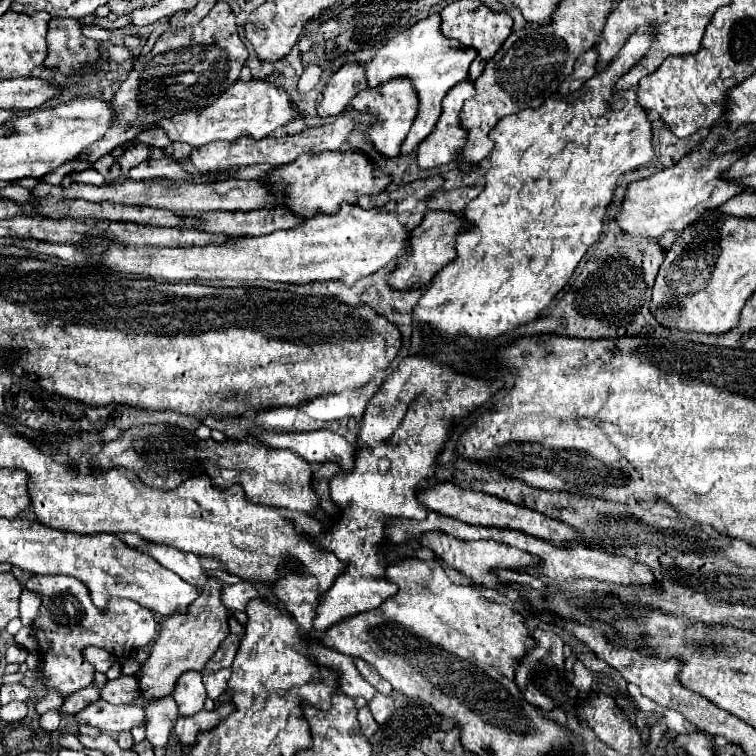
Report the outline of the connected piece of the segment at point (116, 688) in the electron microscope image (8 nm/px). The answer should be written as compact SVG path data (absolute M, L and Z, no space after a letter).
M137 675L131 677L117 677L113 681L109 681L103 689L101 689L101 699L113 703L113 705L131 705L131 703L139 703L139 683L137 683Z

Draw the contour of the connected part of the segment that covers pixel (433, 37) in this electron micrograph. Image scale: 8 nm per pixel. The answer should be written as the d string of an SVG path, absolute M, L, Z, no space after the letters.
M439 13L429 15L427 19L415 23L413 27L405 29L403 33L395 35L391 41L387 41L375 57L365 65L367 73L367 87L375 89L391 79L411 79L413 89L419 99L419 111L417 117L411 125L411 131L407 133L403 145L401 145L401 155L411 155L415 147L433 131L439 115L441 115L441 101L451 91L457 83L461 83L467 77L469 65L475 59L475 49L449 49L449 39L441 35L441 17Z

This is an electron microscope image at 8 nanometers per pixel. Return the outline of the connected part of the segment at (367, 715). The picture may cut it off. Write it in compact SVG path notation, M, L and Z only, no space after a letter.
M369 707L359 709L359 723L361 723L361 731L365 737L371 737L377 731L377 721L373 719Z

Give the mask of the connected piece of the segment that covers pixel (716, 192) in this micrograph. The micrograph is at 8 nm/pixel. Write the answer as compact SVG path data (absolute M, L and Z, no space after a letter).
M725 123L715 125L711 129L709 137L701 143L701 149L695 149L693 153L683 157L677 165L657 171L657 173L649 175L647 179L641 179L627 187L621 209L615 215L617 225L623 229L623 233L627 233L631 237L659 237L665 231L681 233L685 227L695 223L697 217L703 215L705 211L713 211L727 199L739 195L743 191L743 187L723 181L721 173L727 171L743 155L743 151L715 155L713 145L715 145L715 141L721 141L721 137L723 137L723 141L735 141L741 137L751 139L749 135L751 133L747 133L747 129L731 131Z

